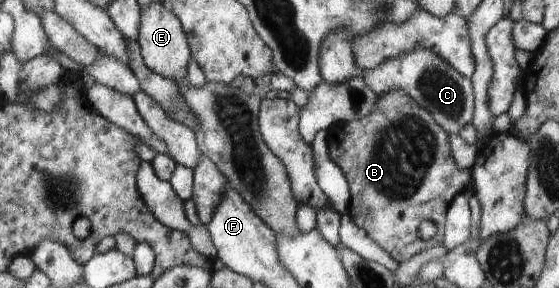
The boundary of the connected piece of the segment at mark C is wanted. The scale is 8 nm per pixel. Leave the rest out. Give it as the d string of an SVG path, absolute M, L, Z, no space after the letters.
M417 45L413 51L403 53L401 57L393 57L381 63L379 67L365 71L363 79L367 87L377 95L393 93L397 89L405 91L405 95L409 95L409 99L427 109L433 121L449 135L458 135L465 125L472 123L474 112L472 81L427 47Z

